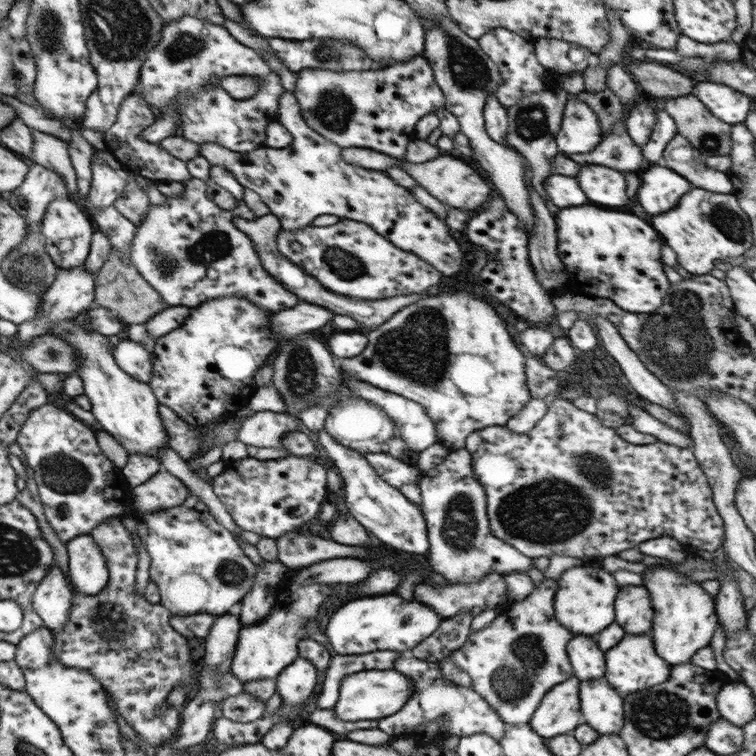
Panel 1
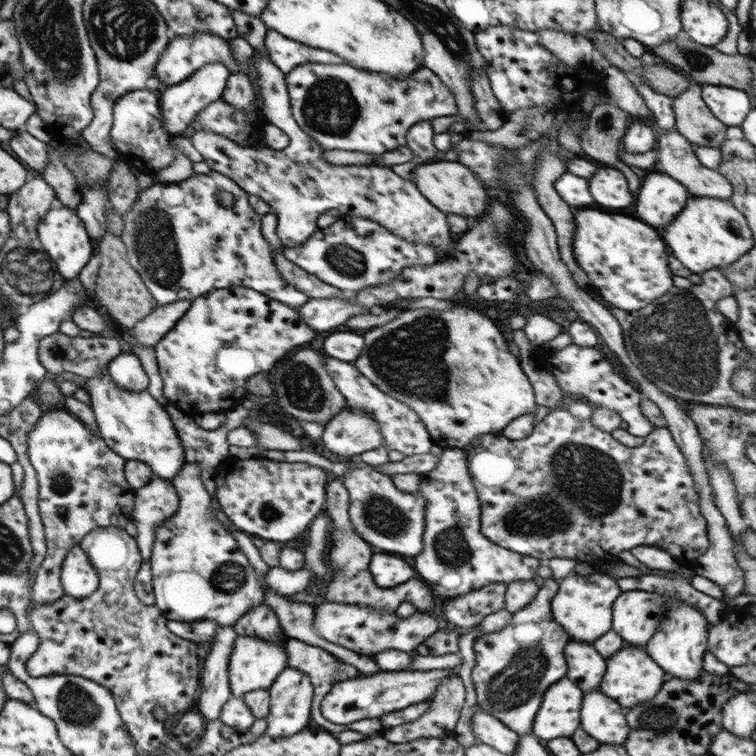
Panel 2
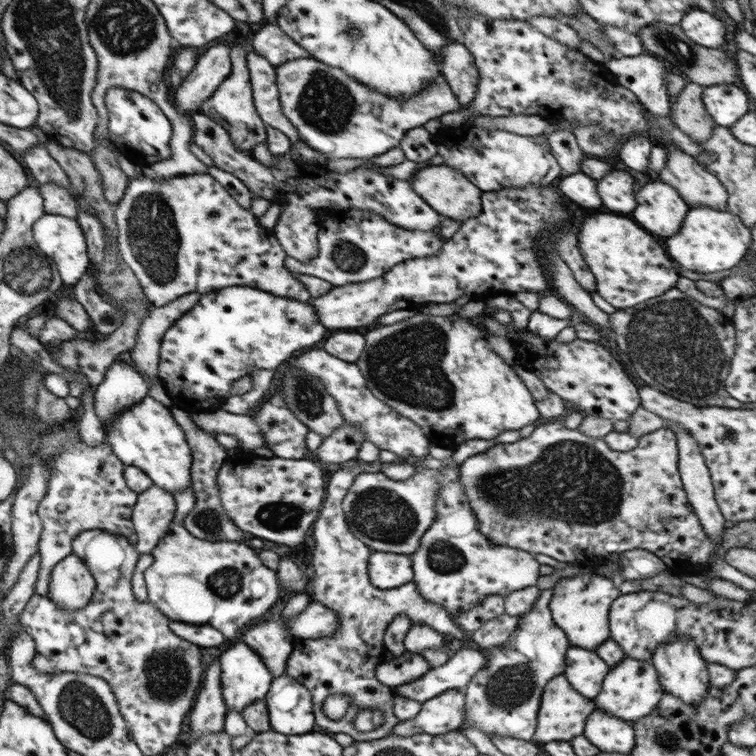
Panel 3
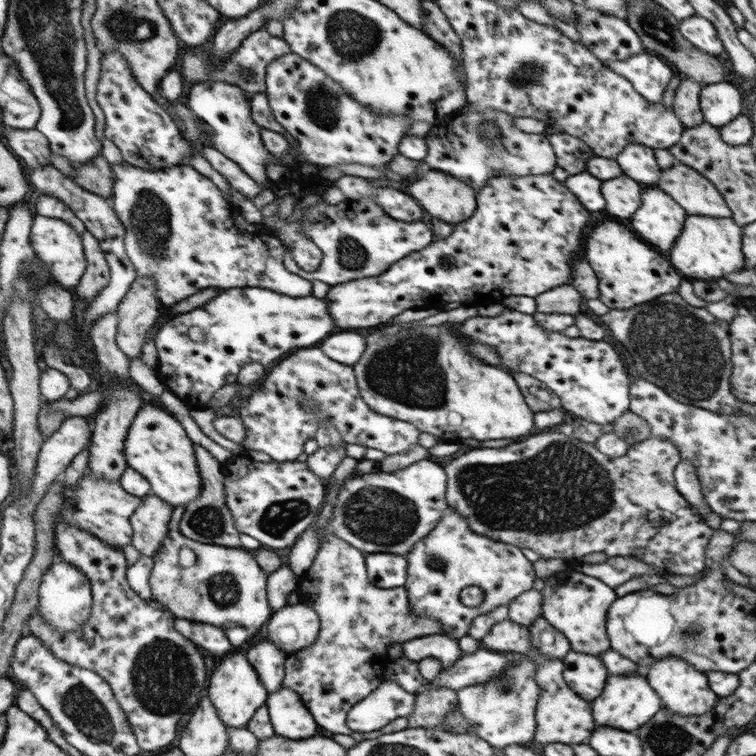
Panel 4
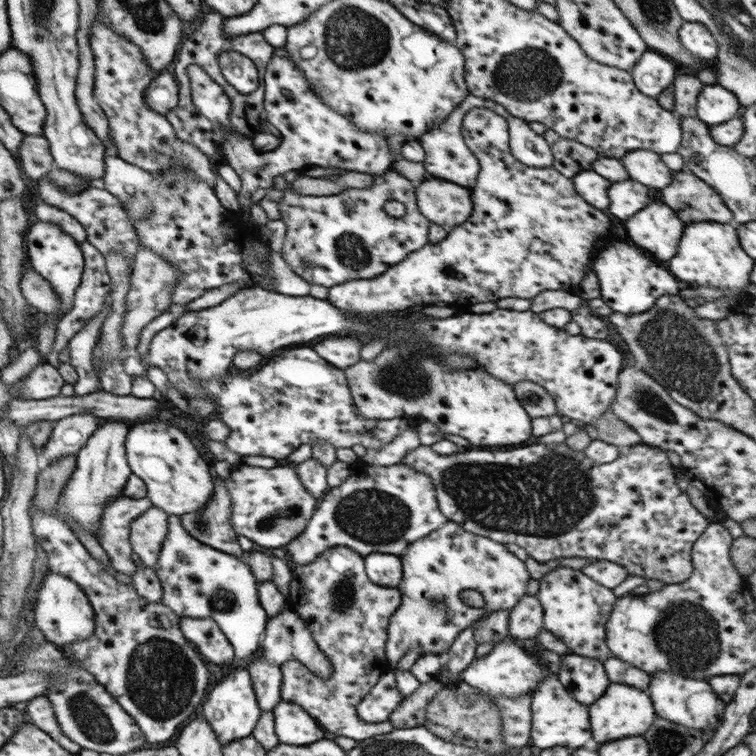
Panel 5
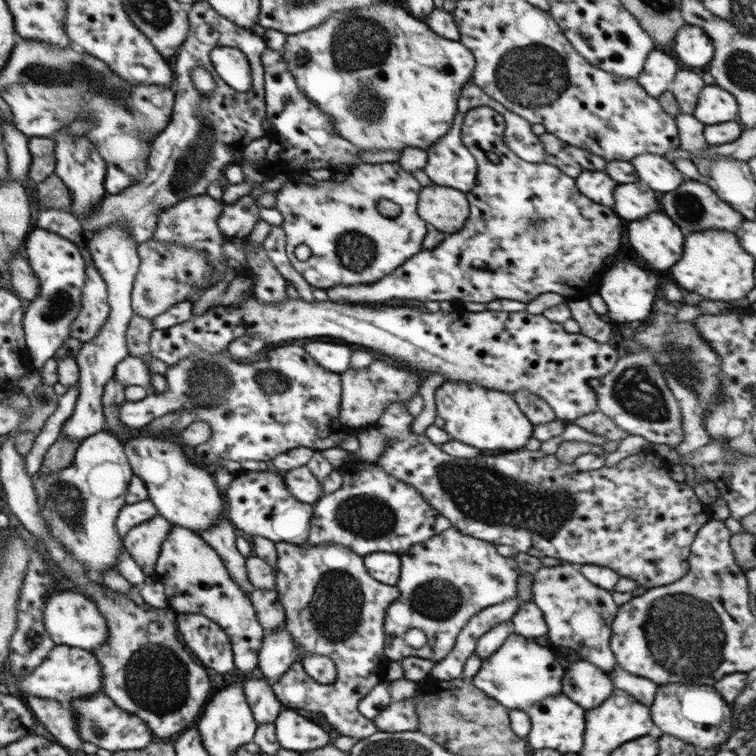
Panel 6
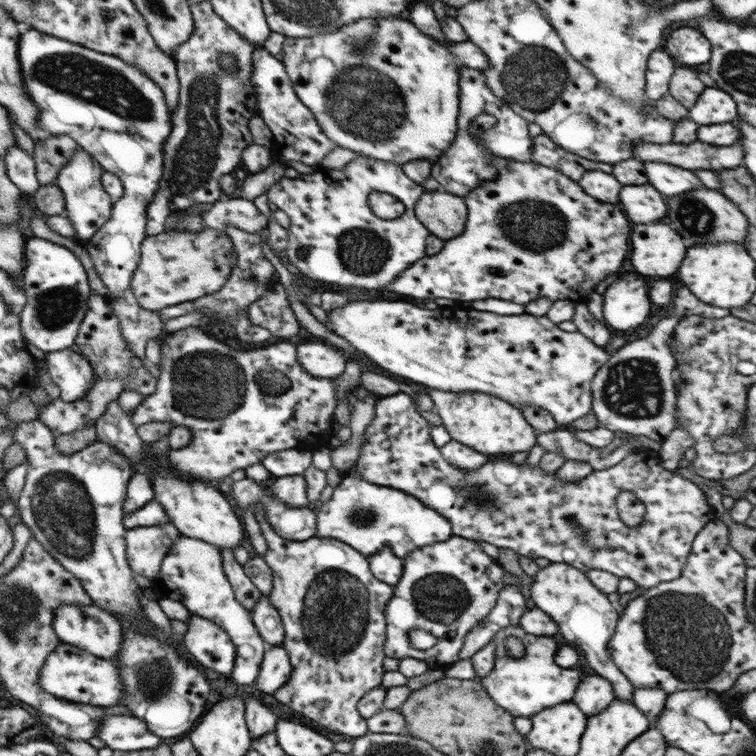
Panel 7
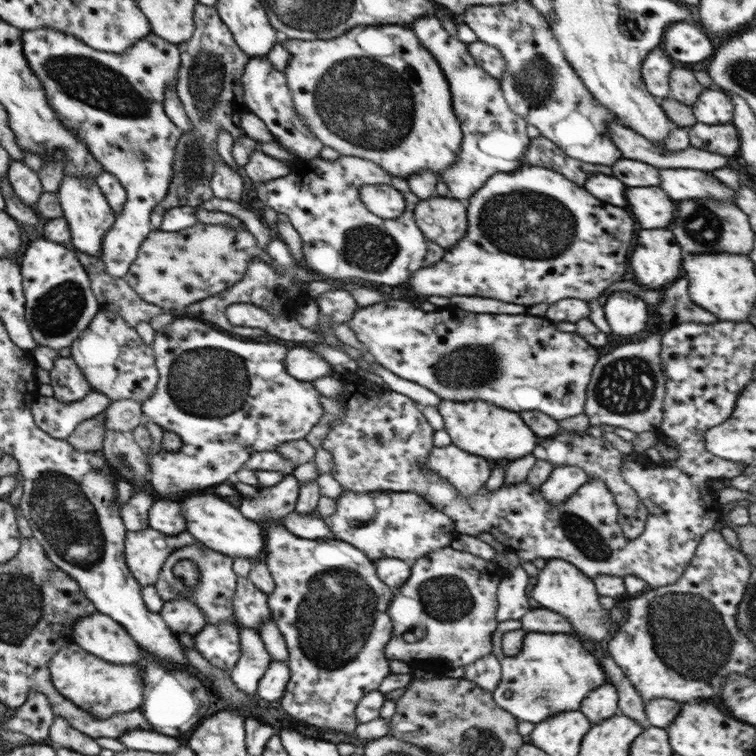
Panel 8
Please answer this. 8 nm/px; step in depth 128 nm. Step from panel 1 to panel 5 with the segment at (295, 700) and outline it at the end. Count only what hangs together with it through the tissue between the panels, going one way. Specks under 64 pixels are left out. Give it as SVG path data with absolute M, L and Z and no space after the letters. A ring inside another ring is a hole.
M280 700L271 712L278 743L298 747L324 739L324 732L317 721L297 704Z

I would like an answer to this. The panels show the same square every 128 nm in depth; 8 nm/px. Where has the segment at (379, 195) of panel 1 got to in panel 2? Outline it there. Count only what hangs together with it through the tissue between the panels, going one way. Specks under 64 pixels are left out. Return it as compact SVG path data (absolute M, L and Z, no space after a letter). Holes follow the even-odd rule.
M253 50L253 64L255 66L256 78L254 86L259 85L259 97L263 101L261 114L267 123L271 123L281 129L288 136L288 145L278 151L272 151L266 147L255 148L244 147L243 144L232 143L231 140L224 139L223 136L209 132L209 130L199 130L190 137L193 148L202 156L202 160L211 171L227 176L245 193L254 194L270 207L270 211L276 217L276 236L280 239L285 248L297 247L306 244L307 239L317 230L317 218L328 211L338 211L342 215L360 217L371 220L385 228L390 234L403 238L407 242L415 244L427 244L434 249L439 263L450 260L452 251L451 234L446 222L446 217L435 206L432 206L415 187L415 184L395 175L391 168L377 165L334 165L323 159L323 147L315 140L306 135L295 119L291 116L289 108L289 95L284 81L284 74L268 58L261 56L257 50Z

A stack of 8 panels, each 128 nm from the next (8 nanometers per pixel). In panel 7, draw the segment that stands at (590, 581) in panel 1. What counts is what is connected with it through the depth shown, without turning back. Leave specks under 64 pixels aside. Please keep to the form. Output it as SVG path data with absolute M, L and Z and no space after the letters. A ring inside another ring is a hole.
M549 563L539 568L529 586L529 594L535 607L557 624L556 636L562 643L582 650L589 671L612 685L615 698L631 703L633 686L615 667L608 653L609 639L618 619L616 605L590 583L584 572L565 563Z

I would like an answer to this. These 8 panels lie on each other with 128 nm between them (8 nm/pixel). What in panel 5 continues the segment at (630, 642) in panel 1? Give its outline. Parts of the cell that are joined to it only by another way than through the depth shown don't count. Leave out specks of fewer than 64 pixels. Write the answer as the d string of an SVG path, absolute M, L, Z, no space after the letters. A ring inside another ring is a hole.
M610 683L603 695L588 706L589 728L592 738L589 746L596 752L601 742L610 742L629 736L642 736L656 718L647 692L625 684Z

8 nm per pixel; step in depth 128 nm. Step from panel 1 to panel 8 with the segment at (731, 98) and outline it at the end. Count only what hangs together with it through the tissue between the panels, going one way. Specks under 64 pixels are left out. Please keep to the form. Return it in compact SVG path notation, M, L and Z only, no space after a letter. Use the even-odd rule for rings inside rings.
M704 88L690 108L696 122L708 125L730 123L733 116L731 99L713 88Z

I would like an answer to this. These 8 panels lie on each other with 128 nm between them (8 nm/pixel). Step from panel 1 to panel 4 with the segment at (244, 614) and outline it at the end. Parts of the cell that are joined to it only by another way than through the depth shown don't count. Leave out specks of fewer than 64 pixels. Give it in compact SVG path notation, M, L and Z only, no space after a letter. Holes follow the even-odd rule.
M266 636L257 639L257 642L251 642L244 655L247 657L247 662L253 666L259 681L268 694L282 687L284 660L287 654L273 644L269 637Z

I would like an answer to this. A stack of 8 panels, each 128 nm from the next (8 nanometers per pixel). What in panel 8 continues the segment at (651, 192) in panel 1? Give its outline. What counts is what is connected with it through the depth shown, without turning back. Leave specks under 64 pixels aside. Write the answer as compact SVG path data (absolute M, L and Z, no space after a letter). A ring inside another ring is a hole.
M640 229L635 234L633 252L628 257L635 284L645 289L659 289L681 276L681 248L669 230Z

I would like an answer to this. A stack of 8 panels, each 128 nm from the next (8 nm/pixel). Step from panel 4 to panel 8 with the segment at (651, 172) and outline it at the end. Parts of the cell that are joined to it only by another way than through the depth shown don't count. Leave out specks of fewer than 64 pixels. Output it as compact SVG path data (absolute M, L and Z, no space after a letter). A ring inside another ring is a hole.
M657 170L659 172L659 188L671 198L709 198L710 200L734 200L734 192L719 180L715 180L709 172L701 170Z

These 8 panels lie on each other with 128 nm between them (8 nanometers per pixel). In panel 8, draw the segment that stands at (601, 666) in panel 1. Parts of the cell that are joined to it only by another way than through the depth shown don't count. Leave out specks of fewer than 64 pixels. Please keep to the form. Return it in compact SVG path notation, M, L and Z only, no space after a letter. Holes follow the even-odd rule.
M605 683L584 696L578 710L587 718L587 721L595 724L617 714L617 702L615 688Z

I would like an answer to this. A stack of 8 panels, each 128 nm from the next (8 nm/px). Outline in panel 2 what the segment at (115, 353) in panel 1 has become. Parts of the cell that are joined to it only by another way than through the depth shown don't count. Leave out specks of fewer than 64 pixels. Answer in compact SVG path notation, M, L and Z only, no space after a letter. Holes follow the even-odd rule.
M126 346L119 355L107 363L106 370L111 375L111 381L115 381L115 385L119 385L121 389L137 392L145 391L147 388L147 375L137 356Z

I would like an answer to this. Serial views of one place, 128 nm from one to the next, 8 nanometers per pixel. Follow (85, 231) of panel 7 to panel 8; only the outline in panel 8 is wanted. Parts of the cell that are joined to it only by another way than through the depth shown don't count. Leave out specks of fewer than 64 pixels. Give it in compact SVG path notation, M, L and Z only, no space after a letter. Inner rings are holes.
M65 175L61 179L56 194L58 195L62 218L66 221L70 231L69 242L71 246L75 247L78 252L100 259L101 240L113 225L115 215L105 201L101 190L95 184L95 179L85 177L85 175L81 175L81 177Z

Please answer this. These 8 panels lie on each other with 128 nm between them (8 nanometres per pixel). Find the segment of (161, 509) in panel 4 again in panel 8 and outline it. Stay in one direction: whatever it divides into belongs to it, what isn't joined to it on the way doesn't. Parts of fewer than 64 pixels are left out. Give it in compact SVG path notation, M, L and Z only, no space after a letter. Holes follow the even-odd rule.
M149 527L126 531L124 561L133 578L143 588L155 583L164 560L171 552L187 545L201 544L185 531L171 536Z

